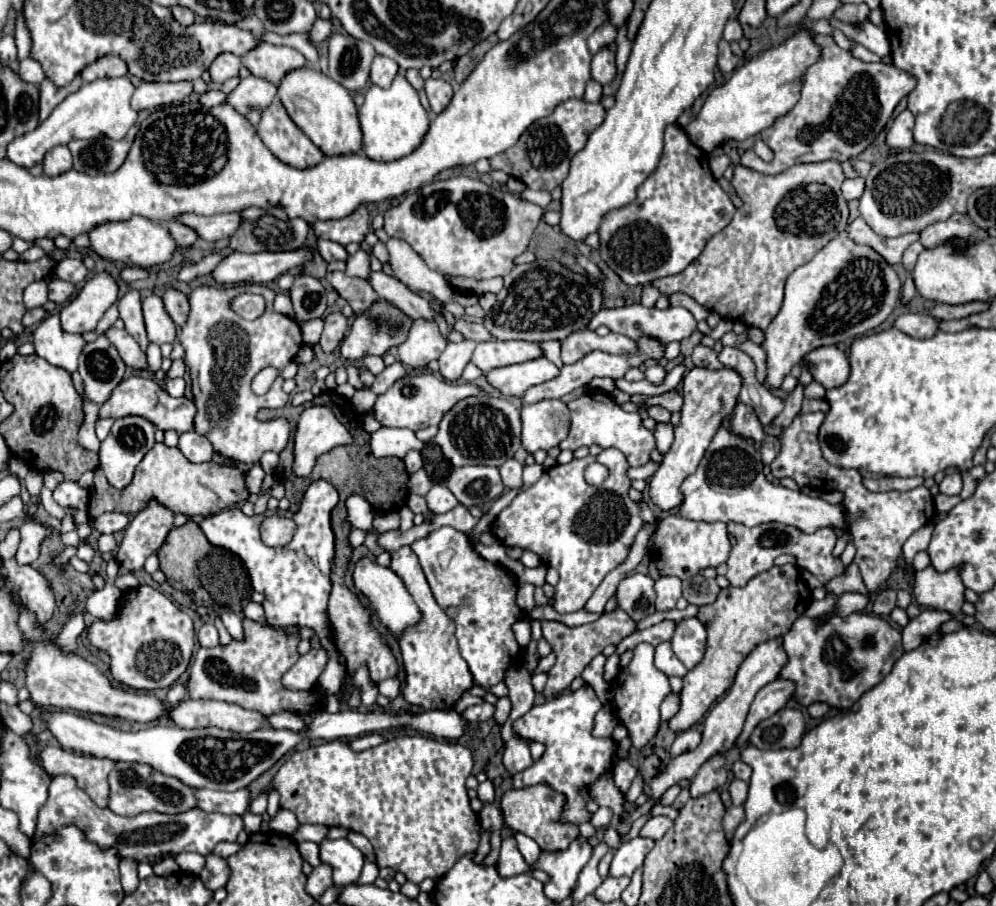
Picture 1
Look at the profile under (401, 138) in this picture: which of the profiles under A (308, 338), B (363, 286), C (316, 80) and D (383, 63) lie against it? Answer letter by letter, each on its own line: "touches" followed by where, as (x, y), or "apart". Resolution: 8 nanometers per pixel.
A: apart
B: apart
C: touches (360, 129)
D: touches (389, 85)

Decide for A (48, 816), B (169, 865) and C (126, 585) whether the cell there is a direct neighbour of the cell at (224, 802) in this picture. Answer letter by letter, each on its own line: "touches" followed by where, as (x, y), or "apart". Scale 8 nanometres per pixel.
A: touches (218, 812)
B: apart
C: apart

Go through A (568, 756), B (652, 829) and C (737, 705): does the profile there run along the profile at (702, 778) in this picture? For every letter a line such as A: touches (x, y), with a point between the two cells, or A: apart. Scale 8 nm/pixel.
A: apart
B: apart
C: touches (705, 762)

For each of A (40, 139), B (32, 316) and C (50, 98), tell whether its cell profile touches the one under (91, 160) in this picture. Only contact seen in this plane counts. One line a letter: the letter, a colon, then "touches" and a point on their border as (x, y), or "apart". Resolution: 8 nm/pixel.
A: touches (102, 135)
B: apart
C: apart

